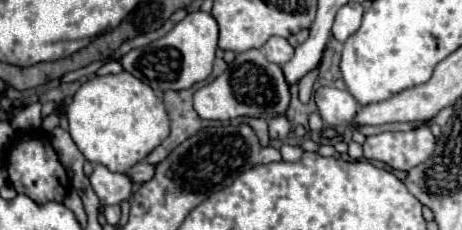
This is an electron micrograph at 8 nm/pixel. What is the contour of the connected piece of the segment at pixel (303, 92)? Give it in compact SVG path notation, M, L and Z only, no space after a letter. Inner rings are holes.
M318 65L316 69L312 69L312 71L308 71L308 73L300 79L300 101L302 101L302 103L308 103L308 99L310 99L310 95L312 95L312 85L314 85L314 81L316 81L316 77L318 77L318 69L320 69L320 65Z

